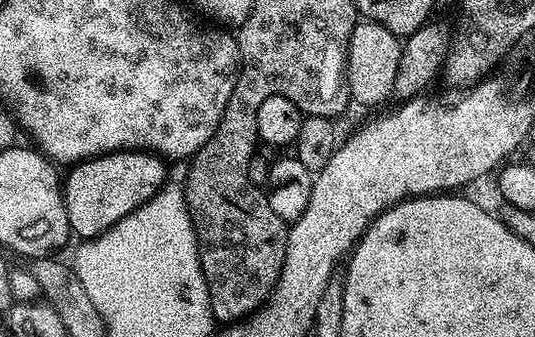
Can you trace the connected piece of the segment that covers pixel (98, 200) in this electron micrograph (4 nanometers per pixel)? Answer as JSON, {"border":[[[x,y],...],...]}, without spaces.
{"border":[[[149,150],[104,152],[92,160],[79,160],[64,176],[64,195],[70,231],[79,241],[103,236],[120,218],[132,214],[167,183],[167,161]]]}

